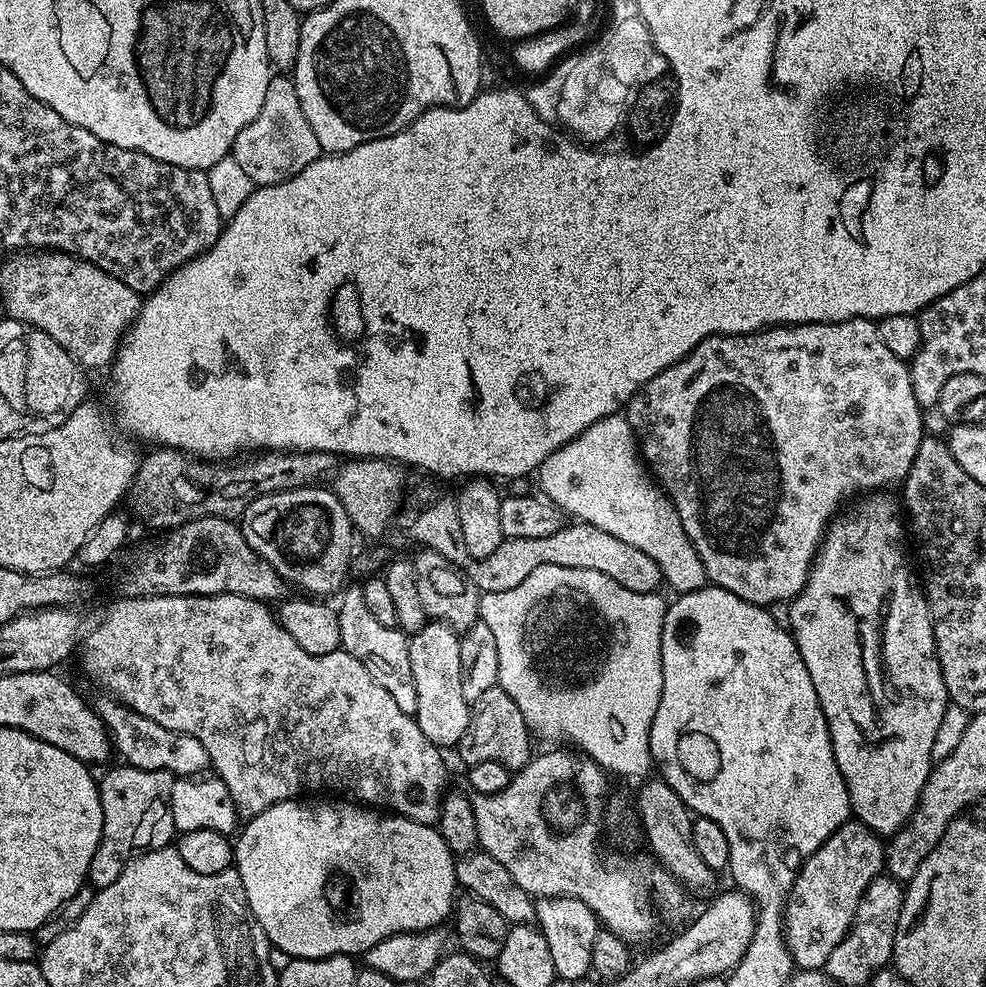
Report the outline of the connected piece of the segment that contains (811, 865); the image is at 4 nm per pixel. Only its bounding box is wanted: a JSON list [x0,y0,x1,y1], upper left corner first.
[784,819,886,968]

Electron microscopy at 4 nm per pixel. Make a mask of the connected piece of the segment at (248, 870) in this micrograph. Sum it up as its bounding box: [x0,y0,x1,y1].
[234,798,458,960]

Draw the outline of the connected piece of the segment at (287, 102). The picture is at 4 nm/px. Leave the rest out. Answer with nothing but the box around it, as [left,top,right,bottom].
[230,74,322,186]

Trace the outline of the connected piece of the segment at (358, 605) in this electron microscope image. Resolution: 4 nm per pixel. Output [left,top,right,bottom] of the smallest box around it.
[338,587,418,716]

